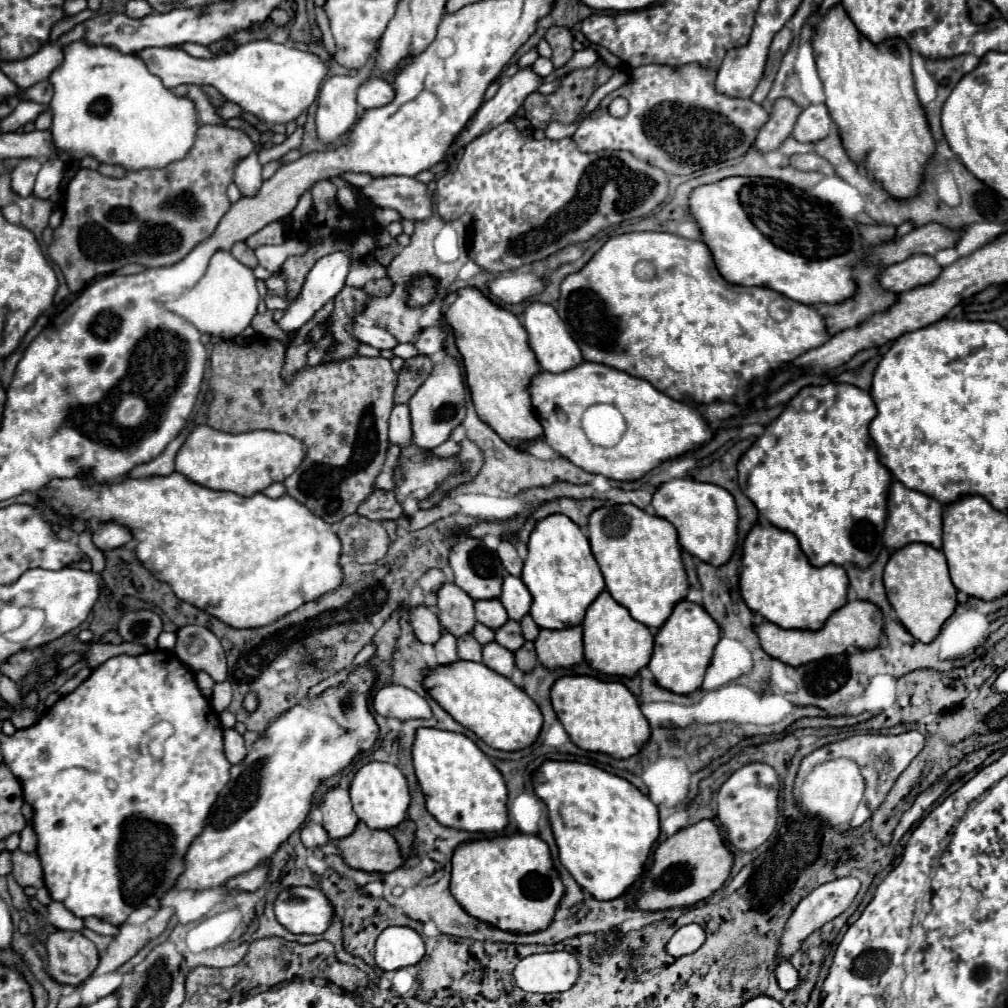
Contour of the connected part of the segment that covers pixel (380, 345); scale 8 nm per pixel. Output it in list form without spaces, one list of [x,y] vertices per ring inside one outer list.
[[[354,324],[352,326],[352,332],[354,332],[354,336],[362,342],[362,344],[370,344],[370,346],[374,346],[374,348],[378,348],[378,350],[392,350],[398,342],[394,342],[394,336],[392,334],[388,334],[386,330],[382,330],[382,328],[376,328],[376,326],[372,326],[372,328],[366,328],[366,326],[360,326],[360,324]]]

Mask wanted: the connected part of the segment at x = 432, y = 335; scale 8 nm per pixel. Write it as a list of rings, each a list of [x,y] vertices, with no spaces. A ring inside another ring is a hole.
[[[432,326],[432,328],[424,328],[420,332],[420,336],[416,340],[416,348],[424,356],[432,356],[444,348],[444,342],[446,342],[446,332],[440,326]]]

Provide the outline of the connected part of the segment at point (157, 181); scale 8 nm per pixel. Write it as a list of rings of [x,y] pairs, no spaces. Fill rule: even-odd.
[[[206,124],[198,130],[196,144],[186,154],[186,158],[168,164],[166,168],[126,172],[124,178],[106,178],[96,170],[82,168],[66,188],[64,220],[54,230],[54,242],[48,248],[48,254],[62,270],[70,292],[80,292],[96,276],[110,274],[126,262],[140,260],[140,264],[146,268],[180,262],[196,244],[206,240],[216,230],[220,218],[228,212],[230,202],[226,188],[232,182],[232,172],[236,164],[254,148],[256,144],[242,130]]]

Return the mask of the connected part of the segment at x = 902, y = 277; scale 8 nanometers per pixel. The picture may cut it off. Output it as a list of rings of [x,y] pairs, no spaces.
[[[916,254],[904,262],[888,266],[880,274],[880,284],[882,284],[882,288],[886,288],[894,294],[902,294],[916,286],[934,282],[940,276],[940,272],[942,272],[942,266],[938,266],[932,256]]]

